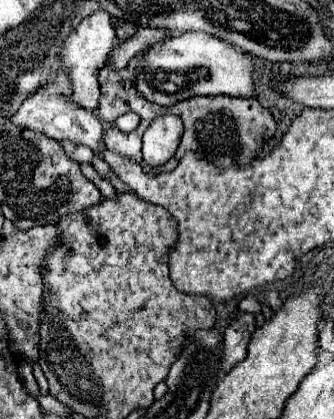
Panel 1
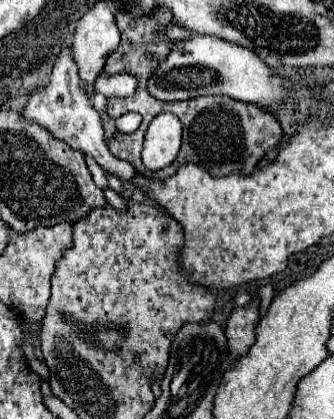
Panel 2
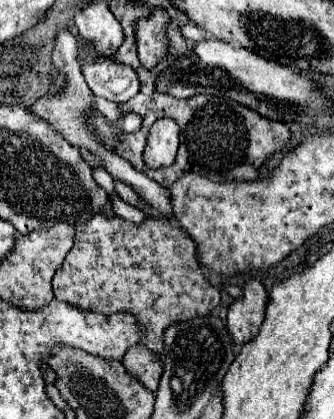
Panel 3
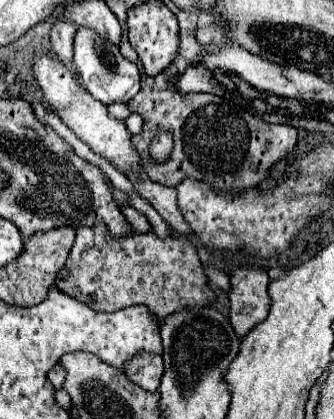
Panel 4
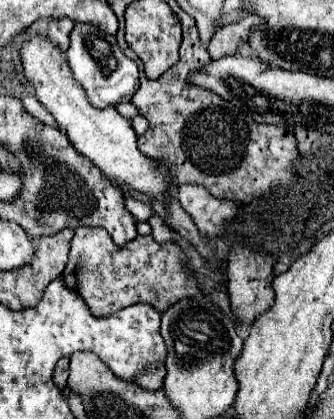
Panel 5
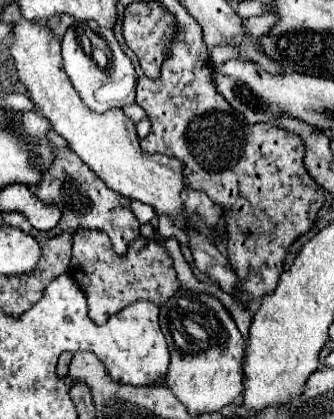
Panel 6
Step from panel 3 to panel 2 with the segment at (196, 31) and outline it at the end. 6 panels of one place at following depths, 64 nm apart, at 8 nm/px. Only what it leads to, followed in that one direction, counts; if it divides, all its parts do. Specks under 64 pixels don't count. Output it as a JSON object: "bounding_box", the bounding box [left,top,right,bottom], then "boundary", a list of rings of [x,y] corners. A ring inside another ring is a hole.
{"bounding_box":[162,24,189,41],"boundary":[[[177,24],[169,25],[162,32],[162,36],[169,40],[180,41],[189,38],[189,31],[178,27]]]}

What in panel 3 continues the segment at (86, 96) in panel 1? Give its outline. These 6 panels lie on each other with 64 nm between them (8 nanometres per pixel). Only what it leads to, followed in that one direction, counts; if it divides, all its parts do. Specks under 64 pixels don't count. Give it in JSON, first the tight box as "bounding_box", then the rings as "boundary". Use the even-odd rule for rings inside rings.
{"bounding_box":[76,4,122,122],"boundary":[[[92,4],[76,14],[78,38],[94,46],[96,56],[110,56],[122,44],[122,26],[106,4]],[[96,100],[96,106],[98,106],[98,112],[102,116],[106,116],[110,122],[116,122],[120,118],[120,114],[122,114],[118,110],[118,106],[114,102],[110,102],[110,100]]]}

